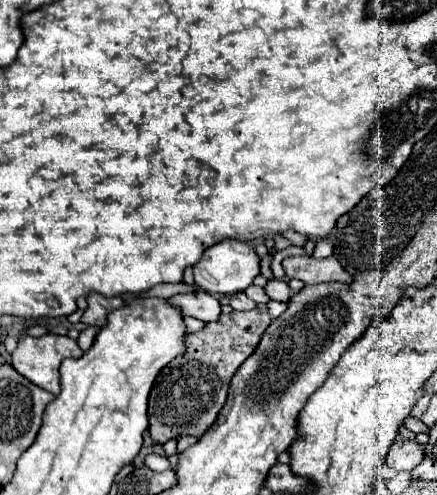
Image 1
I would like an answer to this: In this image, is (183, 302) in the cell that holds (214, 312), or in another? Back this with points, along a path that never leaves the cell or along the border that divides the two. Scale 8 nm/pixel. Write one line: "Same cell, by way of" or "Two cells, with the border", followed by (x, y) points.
Same cell, by way of (202, 314)

